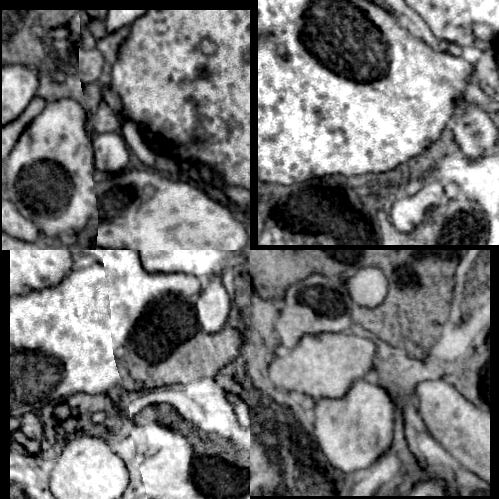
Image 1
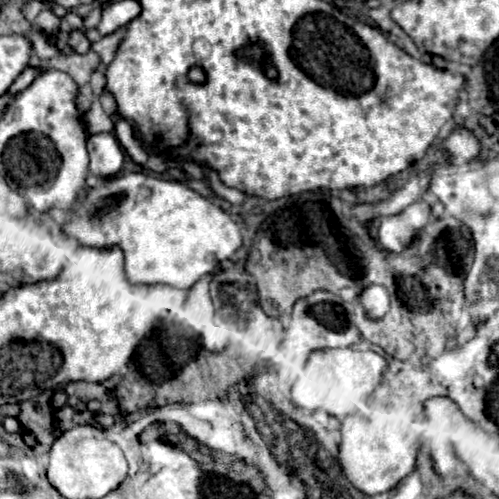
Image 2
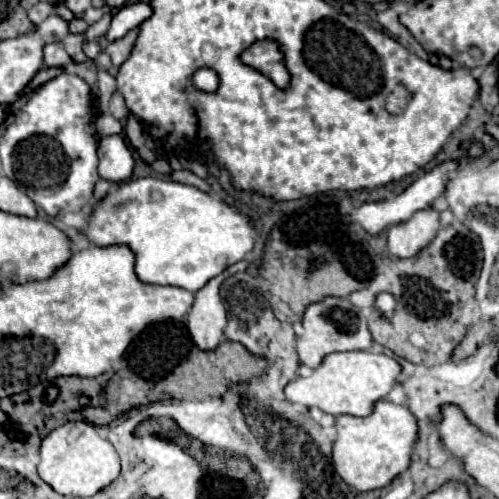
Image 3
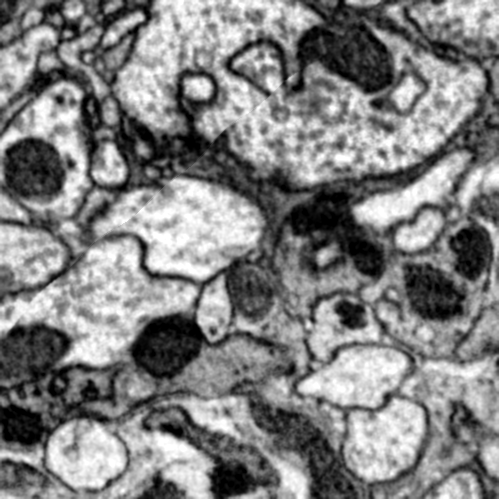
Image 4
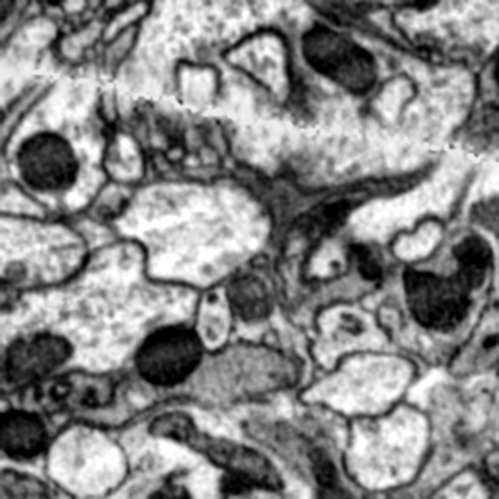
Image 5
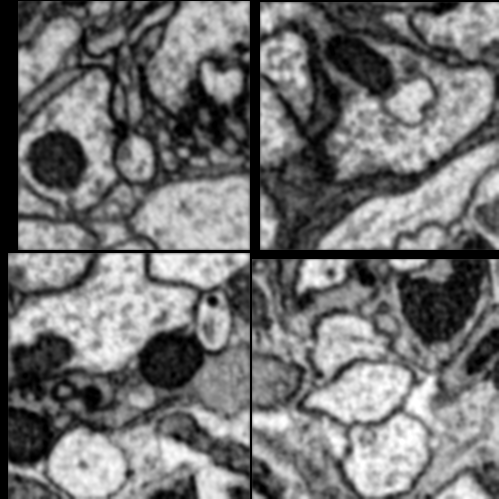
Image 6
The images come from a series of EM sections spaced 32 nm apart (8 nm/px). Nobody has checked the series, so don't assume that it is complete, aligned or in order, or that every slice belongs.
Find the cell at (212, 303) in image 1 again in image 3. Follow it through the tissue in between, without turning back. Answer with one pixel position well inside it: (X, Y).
(207, 321)

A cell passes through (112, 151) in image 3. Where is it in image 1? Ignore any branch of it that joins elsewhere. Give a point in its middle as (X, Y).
(111, 151)

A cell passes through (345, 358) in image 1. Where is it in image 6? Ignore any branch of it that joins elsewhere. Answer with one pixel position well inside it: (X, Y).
(369, 393)

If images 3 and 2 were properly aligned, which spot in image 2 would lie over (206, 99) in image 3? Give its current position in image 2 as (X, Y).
(197, 95)

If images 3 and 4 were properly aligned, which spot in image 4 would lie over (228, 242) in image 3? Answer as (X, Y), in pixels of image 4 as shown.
(235, 235)

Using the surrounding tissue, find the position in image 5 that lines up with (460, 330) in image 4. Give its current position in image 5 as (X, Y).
(460, 338)

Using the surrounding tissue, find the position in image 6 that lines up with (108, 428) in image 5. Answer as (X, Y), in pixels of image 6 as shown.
(108, 430)

